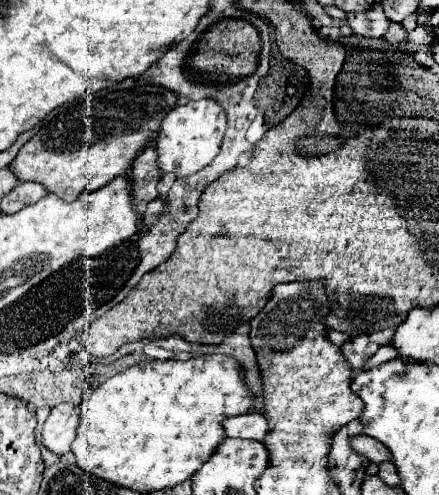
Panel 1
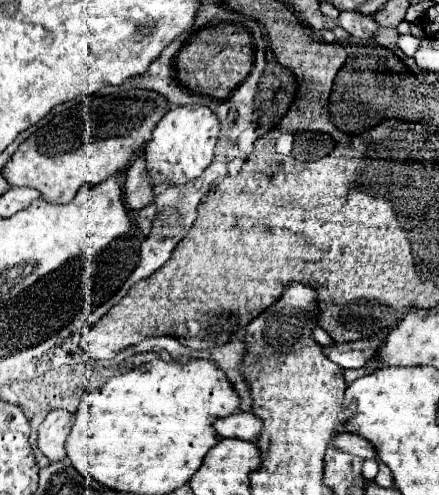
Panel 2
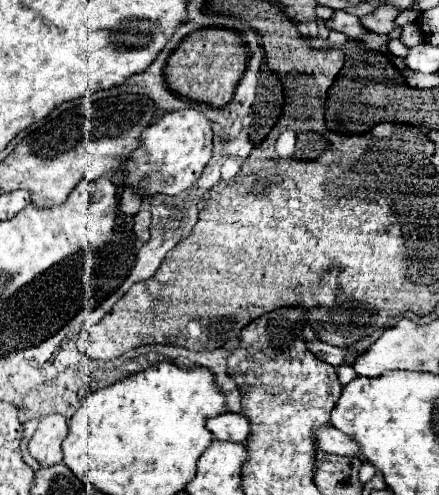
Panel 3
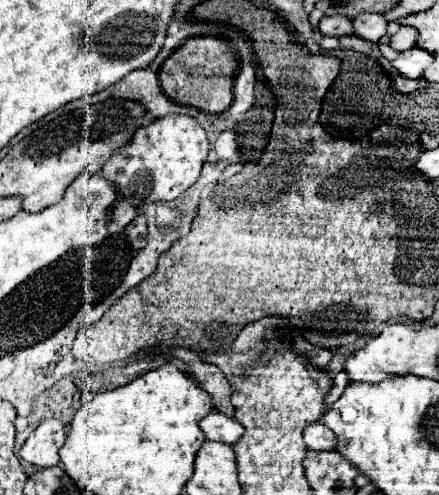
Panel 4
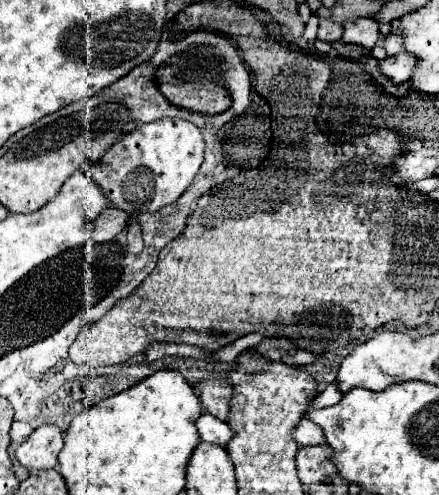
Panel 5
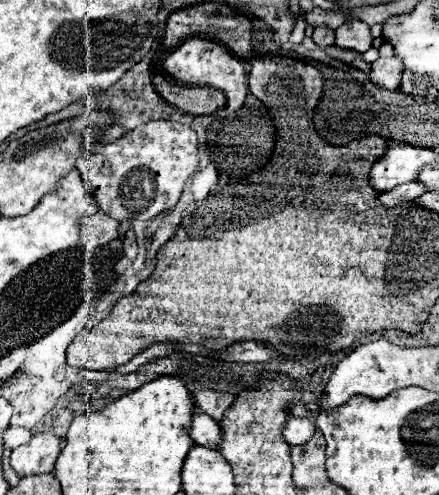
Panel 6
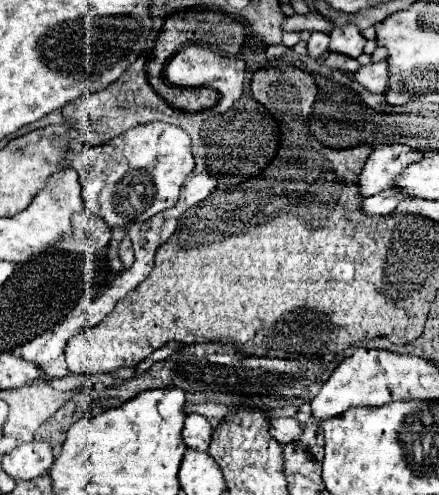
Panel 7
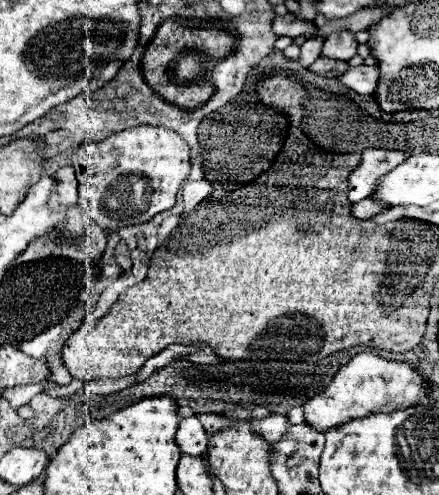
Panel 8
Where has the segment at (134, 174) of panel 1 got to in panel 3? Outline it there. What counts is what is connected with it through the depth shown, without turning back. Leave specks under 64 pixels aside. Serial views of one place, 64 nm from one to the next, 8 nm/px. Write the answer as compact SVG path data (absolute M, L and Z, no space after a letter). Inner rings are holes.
M126 188L122 198L120 198L120 204L118 204L118 212L126 218L132 218L136 212L140 210L140 198L132 196L132 192Z

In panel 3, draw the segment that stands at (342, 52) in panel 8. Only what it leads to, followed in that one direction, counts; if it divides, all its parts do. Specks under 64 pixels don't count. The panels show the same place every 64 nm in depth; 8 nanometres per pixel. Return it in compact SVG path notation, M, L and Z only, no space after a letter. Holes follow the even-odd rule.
M378 6L374 12L366 14L360 18L360 24L364 26L364 30L368 32L376 32L376 34L390 34L394 30L394 20L400 14L400 10L396 6Z

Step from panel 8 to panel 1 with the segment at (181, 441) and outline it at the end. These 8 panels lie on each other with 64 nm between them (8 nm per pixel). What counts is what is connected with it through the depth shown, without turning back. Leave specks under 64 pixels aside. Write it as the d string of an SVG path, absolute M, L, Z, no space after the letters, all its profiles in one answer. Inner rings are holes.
M246 412L224 420L224 432L230 438L246 438L260 442L268 432L268 420L258 412Z

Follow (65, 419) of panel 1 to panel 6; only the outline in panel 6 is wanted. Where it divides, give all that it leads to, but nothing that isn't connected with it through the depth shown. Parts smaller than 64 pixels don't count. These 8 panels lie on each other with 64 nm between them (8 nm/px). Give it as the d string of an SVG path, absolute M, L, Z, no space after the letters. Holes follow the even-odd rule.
M50 432L34 434L28 444L12 450L10 466L20 476L46 474L54 470L54 462L60 454L60 440Z

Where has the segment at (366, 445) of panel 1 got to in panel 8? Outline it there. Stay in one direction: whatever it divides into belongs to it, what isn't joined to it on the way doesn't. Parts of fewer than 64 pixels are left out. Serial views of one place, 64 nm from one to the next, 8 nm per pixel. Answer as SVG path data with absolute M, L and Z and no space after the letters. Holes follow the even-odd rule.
M270 414L270 416L260 418L260 420L250 420L250 424L252 424L252 432L262 436L270 444L280 440L284 436L286 428L290 426L286 416L276 416L276 414Z

